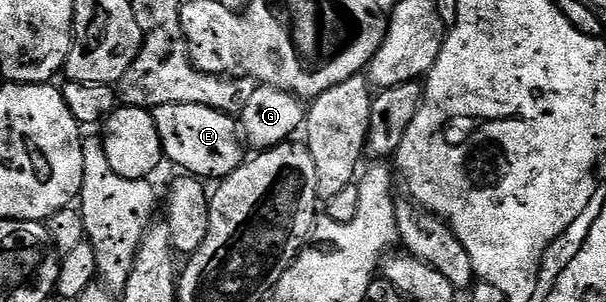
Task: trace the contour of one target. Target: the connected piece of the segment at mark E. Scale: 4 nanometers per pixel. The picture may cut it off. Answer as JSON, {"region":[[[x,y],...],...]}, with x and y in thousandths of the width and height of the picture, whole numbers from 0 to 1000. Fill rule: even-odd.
{"region":[[[269,344],[257,351],[249,374],[262,424],[267,513],[277,533],[281,523],[289,546],[300,550],[305,560],[300,566],[317,586],[363,596],[388,570],[406,533],[406,487],[394,440],[393,394],[386,381],[342,358],[335,344]]]}

